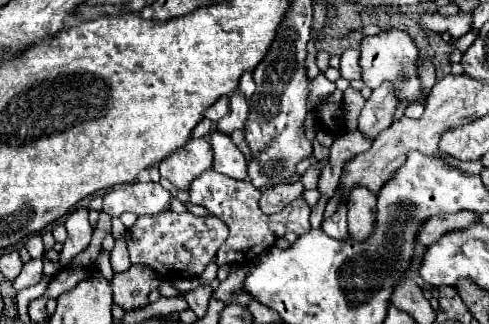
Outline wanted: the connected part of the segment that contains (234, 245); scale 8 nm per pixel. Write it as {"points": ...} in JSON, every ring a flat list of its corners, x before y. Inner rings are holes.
{"points":[[212,169,204,171,202,175,198,175,192,181,188,201,194,205,206,207,212,215,222,219,230,229,230,237,218,249,218,255,216,255,218,265,234,263,234,261,246,261,248,253,266,251,268,245,274,245,276,235,286,235,288,231,302,235,302,233,310,231,310,221,308,221,310,207,302,195,298,199,294,199,292,203,288,203,280,213,274,213,274,215,262,213,258,207,258,199,260,199,260,191,250,181,232,179,232,177,226,177,222,173,212,171]]}

